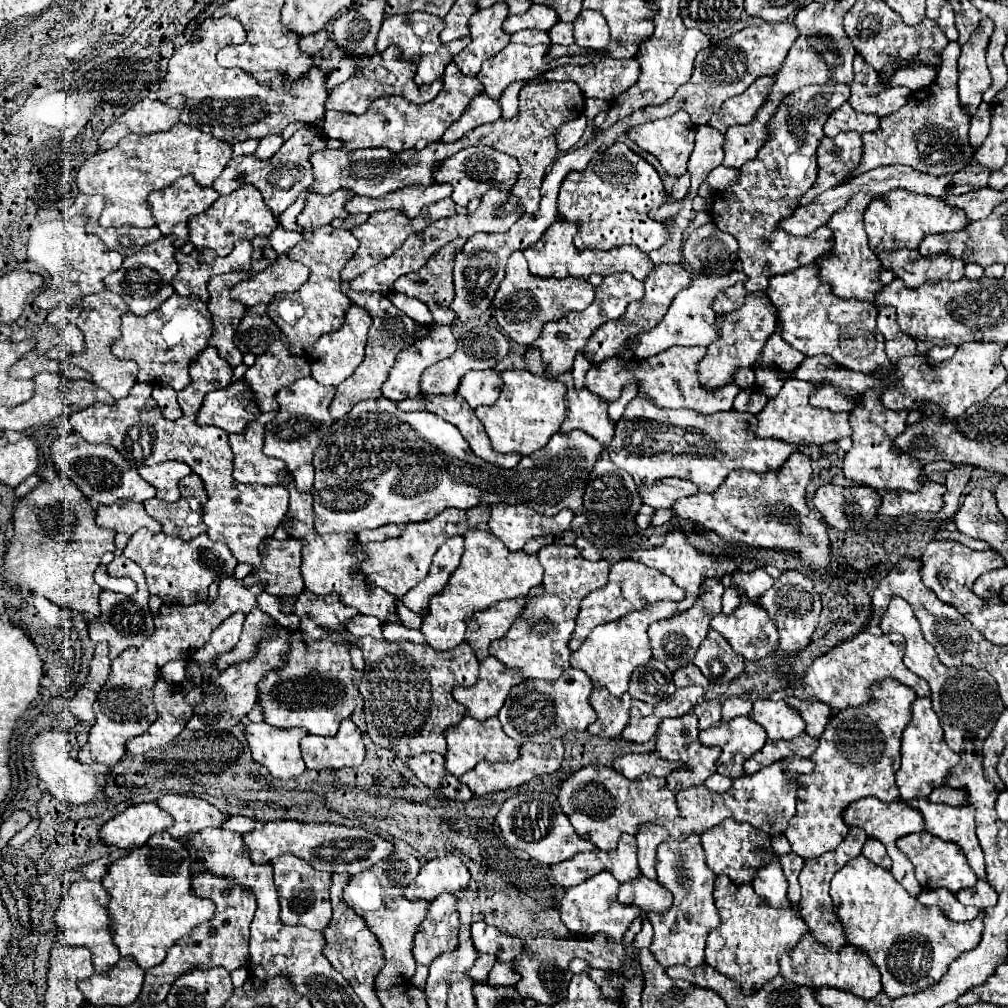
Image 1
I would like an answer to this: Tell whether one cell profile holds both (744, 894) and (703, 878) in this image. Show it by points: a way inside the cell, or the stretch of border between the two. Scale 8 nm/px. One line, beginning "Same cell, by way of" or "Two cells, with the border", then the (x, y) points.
Two cells, with the border (705, 963), (705, 945), (708, 934), (714, 928), (718, 928), (721, 922), (720, 915), (714, 904), (714, 897), (712, 896), (714, 880), (717, 875)

